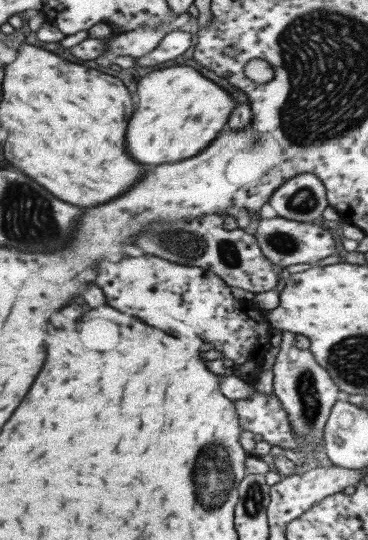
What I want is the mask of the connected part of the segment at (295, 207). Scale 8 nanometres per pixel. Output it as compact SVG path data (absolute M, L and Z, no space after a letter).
M309 172L283 180L267 201L271 214L308 224L319 217L326 205L322 181Z

